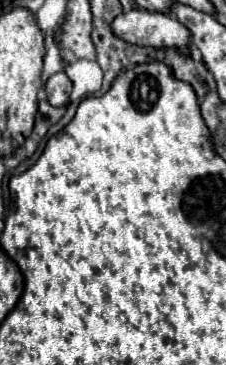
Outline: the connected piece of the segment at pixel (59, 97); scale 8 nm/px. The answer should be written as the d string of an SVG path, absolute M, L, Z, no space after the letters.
M59 71L55 75L49 77L49 81L45 83L45 91L47 91L47 101L53 107L63 107L69 103L69 95L71 95L71 81L65 75L65 71Z

